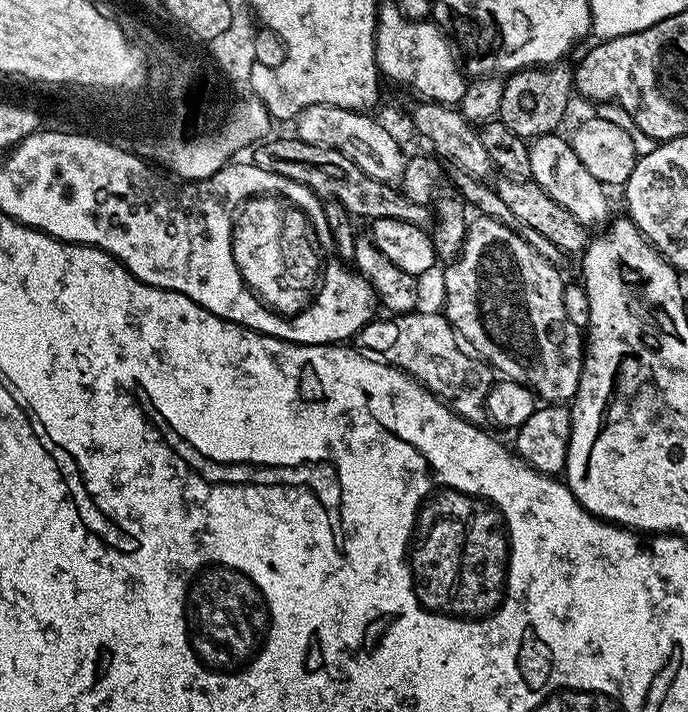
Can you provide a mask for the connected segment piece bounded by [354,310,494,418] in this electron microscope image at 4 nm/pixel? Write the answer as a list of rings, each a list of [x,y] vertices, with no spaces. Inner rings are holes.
[[[420,311],[392,314],[387,317],[389,320],[373,318],[362,331],[356,333],[355,347],[386,364],[401,368],[407,376],[413,376],[421,386],[447,402],[457,413],[468,418],[475,417],[475,412],[479,408],[481,411],[487,401],[488,392],[494,383],[493,369],[487,363],[477,362],[467,351],[464,353],[460,349],[458,333],[448,323],[447,316],[439,311]]]

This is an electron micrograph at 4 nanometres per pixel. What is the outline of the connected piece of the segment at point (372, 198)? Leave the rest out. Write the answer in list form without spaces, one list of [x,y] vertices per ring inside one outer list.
[[[295,138],[289,140],[265,139],[257,143],[247,153],[247,163],[253,169],[264,172],[273,172],[276,176],[285,176],[288,180],[304,179],[304,184],[316,196],[321,196],[321,201],[336,201],[352,218],[361,216],[365,222],[378,218],[398,218],[402,222],[410,222],[414,226],[427,229],[433,223],[434,212],[429,205],[410,202],[399,187],[393,186],[387,180],[370,178],[346,154],[333,148],[314,146],[310,142],[302,142]]]

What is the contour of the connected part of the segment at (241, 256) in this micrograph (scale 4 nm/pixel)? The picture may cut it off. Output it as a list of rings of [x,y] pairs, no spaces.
[[[253,195],[252,199],[240,205],[232,225],[232,253],[234,262],[242,274],[244,283],[272,309],[281,316],[295,316],[307,308],[318,287],[318,277],[322,272],[322,259],[316,253],[312,241],[312,224],[304,217],[300,208],[279,200],[276,196]]]

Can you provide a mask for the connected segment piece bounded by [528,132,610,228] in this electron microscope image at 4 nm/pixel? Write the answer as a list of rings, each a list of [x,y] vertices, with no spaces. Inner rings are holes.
[[[551,133],[534,138],[528,147],[530,154],[530,178],[541,187],[550,198],[570,214],[575,216],[586,228],[598,224],[605,225],[610,218],[610,204],[605,194],[605,185],[595,179],[590,170],[583,166],[582,160],[574,153],[569,139]]]

